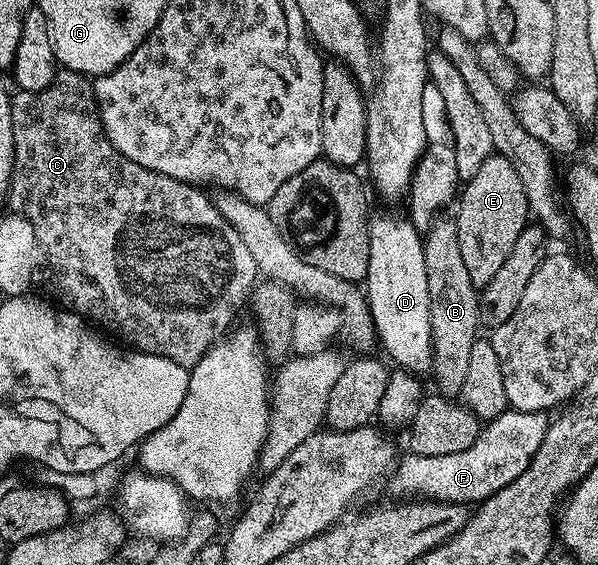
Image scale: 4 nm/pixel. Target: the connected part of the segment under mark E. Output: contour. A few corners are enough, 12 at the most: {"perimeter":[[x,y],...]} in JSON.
{"perimeter":[[493,153],[454,212],[462,262],[494,281],[530,222],[518,169]]}

